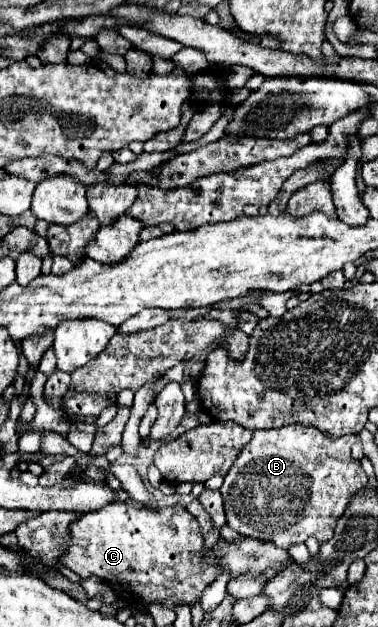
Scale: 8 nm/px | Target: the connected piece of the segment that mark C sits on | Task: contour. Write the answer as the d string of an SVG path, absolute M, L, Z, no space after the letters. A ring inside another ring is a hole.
M110 503L78 517L70 527L70 535L72 541L62 563L82 579L96 575L114 589L118 599L142 611L152 603L162 603L168 609L176 609L178 605L192 607L202 597L202 591L218 579L220 569L224 569L230 579L252 573L254 577L272 581L294 563L290 553L272 541L244 535L236 543L228 543L228 553L216 553L216 545L202 553L204 537L198 521L182 505L156 511Z

